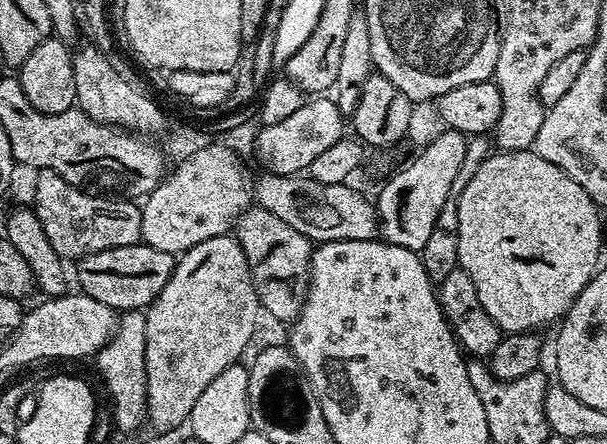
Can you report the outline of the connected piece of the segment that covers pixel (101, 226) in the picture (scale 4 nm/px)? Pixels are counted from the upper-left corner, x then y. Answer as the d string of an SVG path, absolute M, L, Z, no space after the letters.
M47 168L41 169L35 176L38 177L34 180L34 213L40 218L40 226L44 226L44 234L48 234L48 242L52 242L52 250L67 261L74 262L88 254L112 250L116 246L132 246L142 240L142 210L137 203L134 205L130 200L117 200L114 196L93 196L85 192L82 186Z

